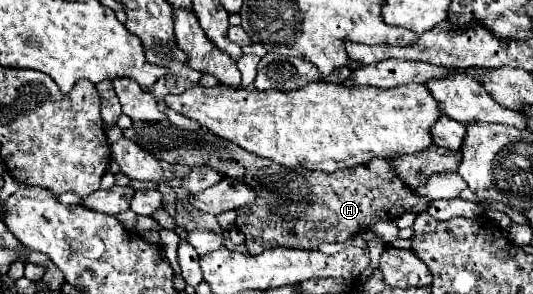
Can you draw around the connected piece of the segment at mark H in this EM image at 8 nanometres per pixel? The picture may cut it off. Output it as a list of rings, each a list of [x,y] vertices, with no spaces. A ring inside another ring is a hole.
[[[169,120],[165,124],[133,122],[127,130],[123,130],[123,136],[153,154],[157,160],[165,160],[169,164],[181,162],[187,166],[213,166],[221,174],[243,180],[255,188],[259,192],[259,200],[237,210],[237,228],[245,234],[245,246],[251,256],[275,246],[315,250],[323,242],[345,242],[371,228],[373,222],[395,220],[405,212],[421,214],[431,204],[429,198],[421,198],[407,188],[401,178],[395,176],[391,164],[383,162],[383,158],[375,158],[369,164],[355,166],[351,170],[315,174],[315,170],[307,168],[275,166],[275,162],[259,158],[257,154],[251,154],[207,130],[187,132],[173,126]]]

